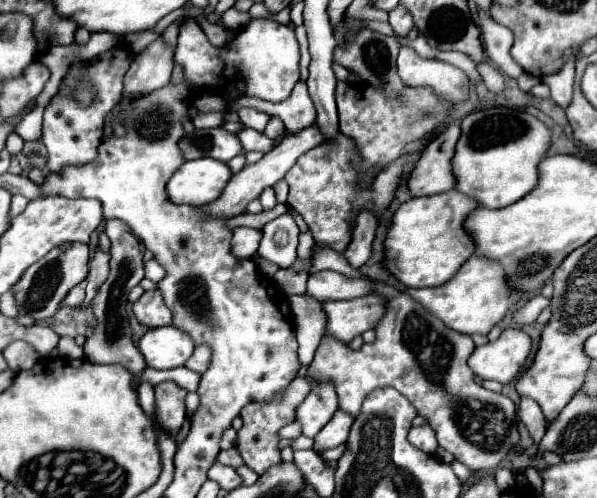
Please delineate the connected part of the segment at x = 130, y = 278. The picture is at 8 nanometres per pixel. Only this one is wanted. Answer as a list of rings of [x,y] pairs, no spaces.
[[[107,220],[105,222],[105,232],[111,240],[111,270],[109,270],[109,278],[99,288],[97,296],[91,300],[91,310],[97,318],[97,324],[93,328],[93,334],[87,338],[83,350],[85,350],[85,356],[87,356],[89,362],[121,364],[123,368],[127,368],[127,372],[131,372],[133,384],[137,384],[137,380],[143,374],[141,370],[145,368],[145,362],[143,362],[141,352],[137,350],[137,346],[131,340],[131,326],[129,326],[125,306],[127,306],[127,296],[129,296],[131,288],[135,288],[143,280],[143,252],[145,252],[145,246],[129,230],[131,228],[123,220]]]

